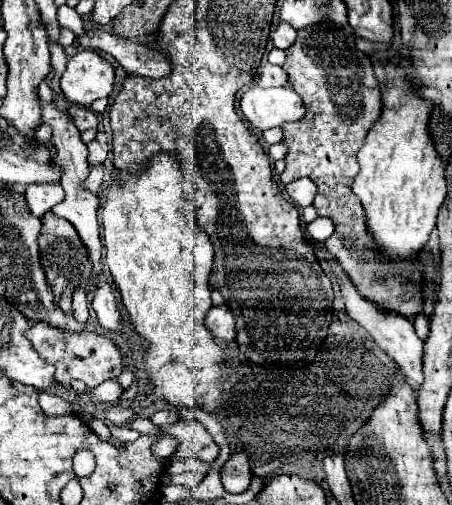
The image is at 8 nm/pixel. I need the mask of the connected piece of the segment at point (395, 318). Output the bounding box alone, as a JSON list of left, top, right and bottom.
[335,263,423,385]

